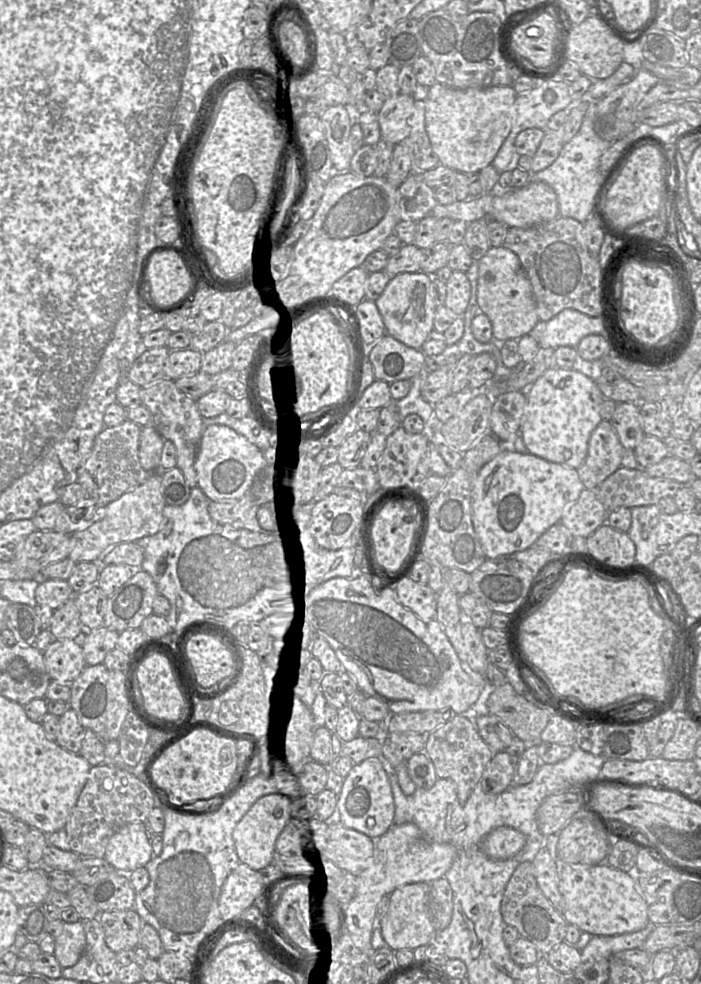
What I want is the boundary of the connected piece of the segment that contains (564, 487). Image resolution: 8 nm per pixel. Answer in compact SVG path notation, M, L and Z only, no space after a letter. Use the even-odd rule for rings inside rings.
M505 449L478 471L472 488L474 530L486 558L530 548L551 526L560 522L566 508L586 489L575 468L547 461L528 452Z

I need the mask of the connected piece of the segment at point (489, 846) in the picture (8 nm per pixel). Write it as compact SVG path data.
M500 826L484 837L480 849L490 858L503 860L518 854L525 844L526 836L522 832L510 826Z

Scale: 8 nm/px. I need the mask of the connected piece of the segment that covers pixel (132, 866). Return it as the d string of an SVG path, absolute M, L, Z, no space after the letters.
M131 823L119 829L109 840L104 859L118 871L129 874L145 867L153 858L150 834L145 823Z

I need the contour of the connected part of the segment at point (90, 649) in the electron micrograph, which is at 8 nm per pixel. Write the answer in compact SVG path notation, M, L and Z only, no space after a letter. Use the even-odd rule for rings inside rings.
M105 626L84 634L81 638L81 646L87 665L102 664L107 653L117 647L119 634Z

